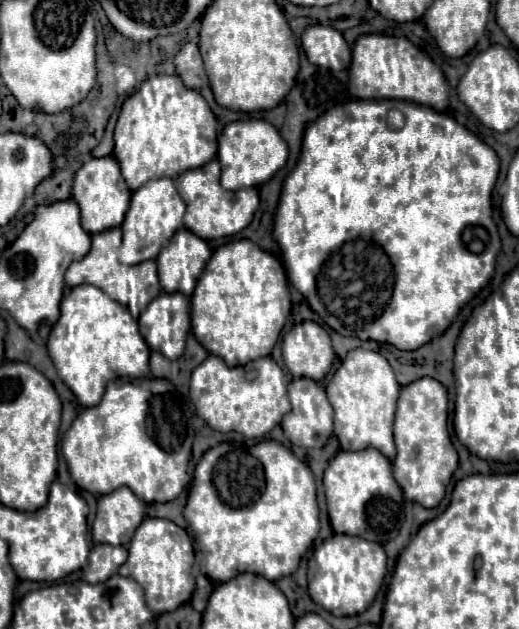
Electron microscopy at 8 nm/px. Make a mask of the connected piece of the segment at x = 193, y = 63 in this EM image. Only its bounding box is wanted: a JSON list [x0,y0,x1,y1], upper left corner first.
[175,42,209,92]

